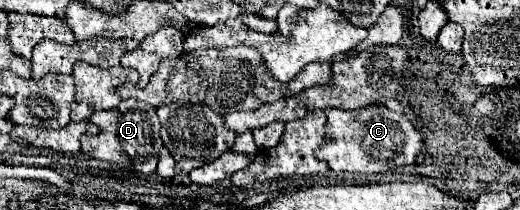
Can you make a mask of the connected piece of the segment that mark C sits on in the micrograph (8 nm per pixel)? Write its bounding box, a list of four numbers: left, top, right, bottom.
[315,106,419,174]

